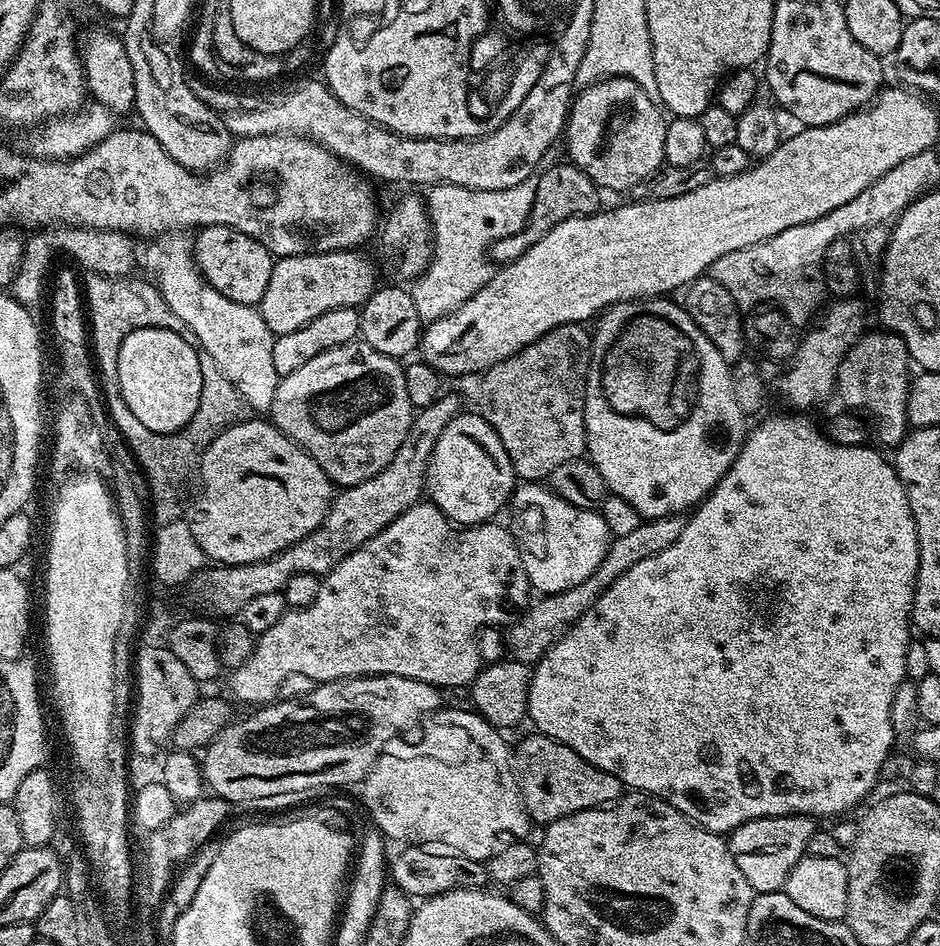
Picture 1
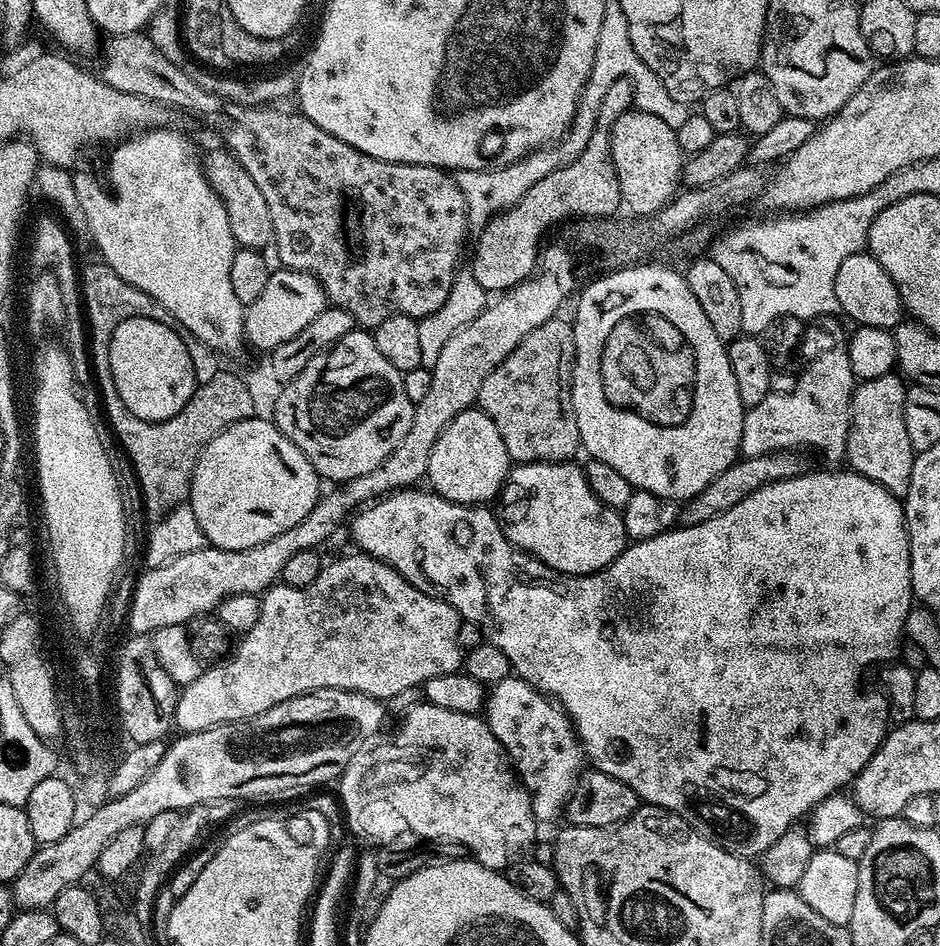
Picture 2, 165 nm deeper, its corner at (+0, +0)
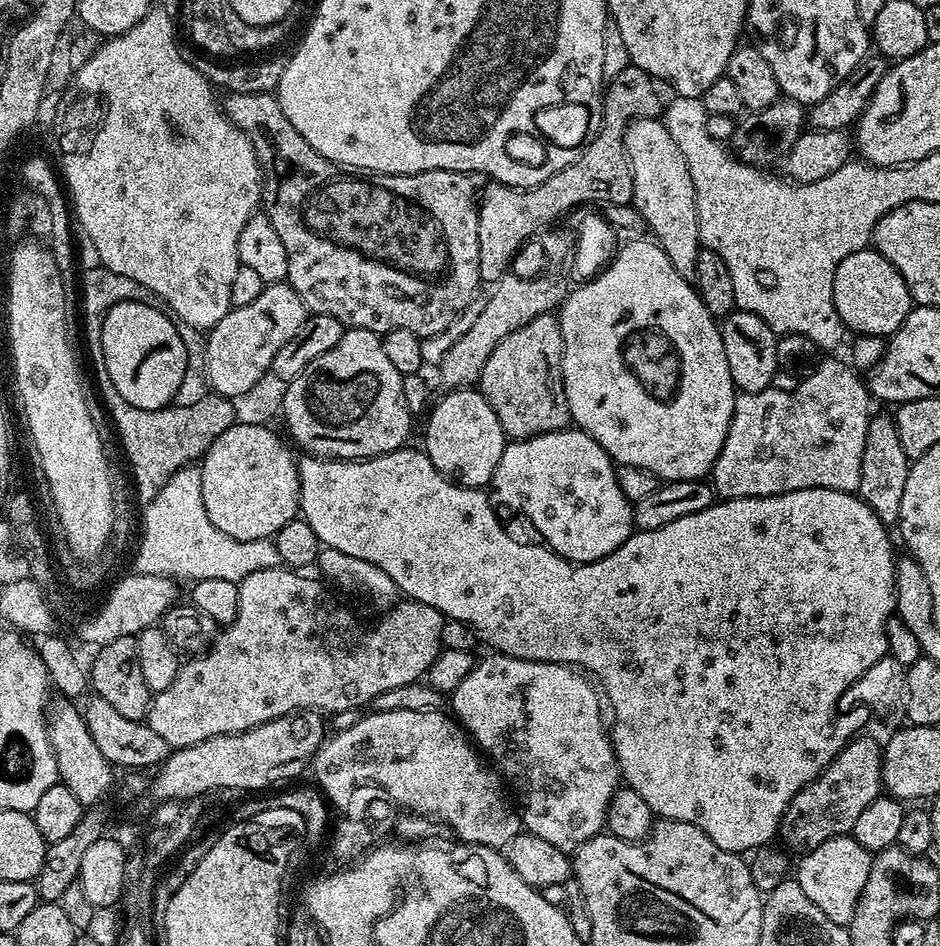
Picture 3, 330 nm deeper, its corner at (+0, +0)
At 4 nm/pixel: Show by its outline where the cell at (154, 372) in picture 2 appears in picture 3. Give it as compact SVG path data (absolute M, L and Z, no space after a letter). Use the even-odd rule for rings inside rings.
M122 301L110 309L102 322L104 366L122 398L142 410L171 405L188 372L188 348L180 337L181 329L167 311L160 311L159 307L142 301Z

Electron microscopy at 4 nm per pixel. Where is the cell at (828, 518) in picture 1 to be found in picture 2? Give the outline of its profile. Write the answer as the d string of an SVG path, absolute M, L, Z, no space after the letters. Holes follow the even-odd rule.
M809 470L803 476L795 476L789 480L779 480L773 484L767 484L758 490L754 490L754 494L742 498L742 502L738 502L738 506L730 506L730 510L726 510L706 522L698 522L694 526L673 526L667 532L658 534L654 538L646 538L645 540L629 543L613 564L608 564L601 572L592 572L588 576L566 576L563 572L553 572L550 566L546 566L542 561L529 556L527 552L520 551L520 549L508 541L506 534L500 528L499 519L493 513L491 516L487 512L489 510L487 507L455 504L446 498L436 495L431 490L425 490L425 492L416 491L420 490L393 492L355 513L350 520L350 529L352 528L352 536L356 539L357 546L360 547L357 549L361 553L386 561L398 570L398 574L402 574L410 581L417 579L416 564L420 564L425 578L437 588L433 589L456 609L460 619L469 620L480 625L485 641L492 643L506 654L511 664L511 671L559 705L564 715L571 720L572 727L576 729L576 739L580 741L583 755L586 757L587 763L588 760L592 763L589 765L595 771L610 774L610 778L618 778L618 782L626 782L626 786L630 786L630 790L634 790L643 803L653 804L678 814L695 832L701 832L706 839L714 842L720 848L725 848L727 852L732 852L736 856L745 858L759 857L769 845L782 836L787 828L793 827L799 821L796 820L799 816L801 818L807 817L818 802L822 802L826 797L835 796L841 790L847 789L852 781L856 779L857 774L866 766L866 762L870 762L870 758L874 758L874 754L880 748L880 744L885 736L888 735L890 731L888 697L880 690L863 692L860 689L860 679L863 678L864 671L871 664L881 663L880 665L883 665L885 662L895 661L900 651L902 637L904 636L904 623L909 612L914 607L912 571L910 570L910 542L908 541L908 528L904 525L903 503L893 496L892 493L887 492L881 484L866 478L862 473L851 470L845 470L845 472L815 472L815 470Z

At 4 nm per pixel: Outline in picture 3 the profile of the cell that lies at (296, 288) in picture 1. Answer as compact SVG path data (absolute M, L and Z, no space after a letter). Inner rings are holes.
M287 282L265 284L262 294L250 306L231 307L207 333L208 349L204 352L204 368L208 371L211 391L235 398L246 394L264 375L270 372L274 354L302 326L306 309L302 298Z

